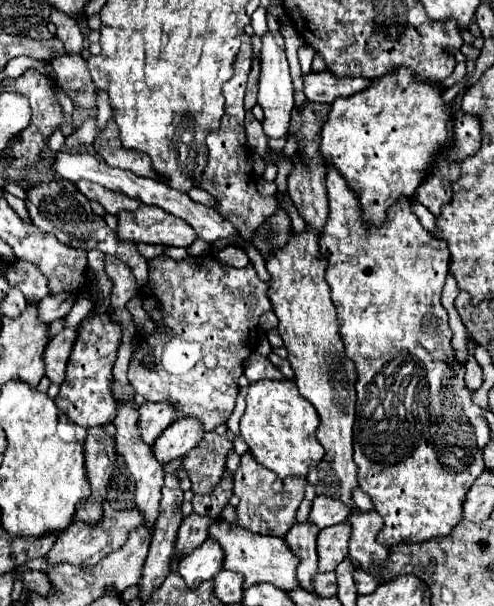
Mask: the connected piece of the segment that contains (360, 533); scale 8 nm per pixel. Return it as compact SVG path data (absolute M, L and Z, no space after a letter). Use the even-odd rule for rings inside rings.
M371 511L371 515L349 515L349 523L353 527L349 557L357 561L357 565L367 571L377 583L385 583L385 579L381 577L381 565L389 555L389 547L377 543L377 535L385 525L383 519L375 511Z

